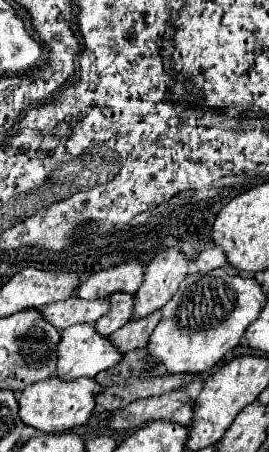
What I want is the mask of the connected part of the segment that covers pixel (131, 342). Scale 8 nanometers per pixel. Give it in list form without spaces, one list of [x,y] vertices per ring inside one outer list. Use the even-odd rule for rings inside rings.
[[[160,311],[144,317],[144,319],[132,319],[128,321],[124,327],[120,327],[118,331],[114,331],[112,335],[108,335],[108,341],[124,355],[128,351],[134,351],[138,347],[146,347],[146,341],[150,337],[150,333],[154,331],[154,327],[158,325],[158,317]]]

